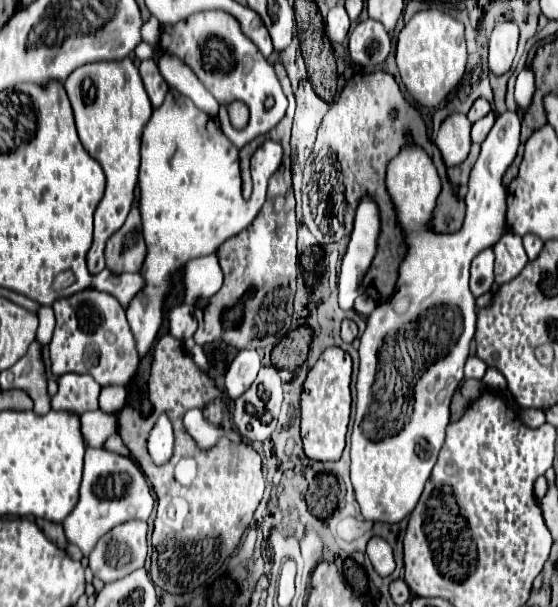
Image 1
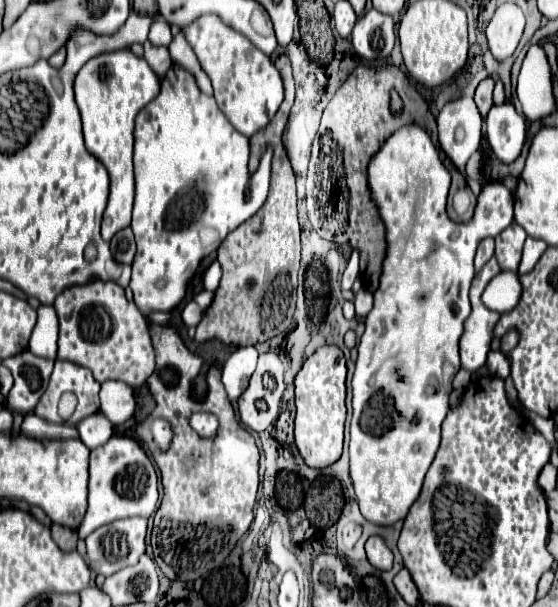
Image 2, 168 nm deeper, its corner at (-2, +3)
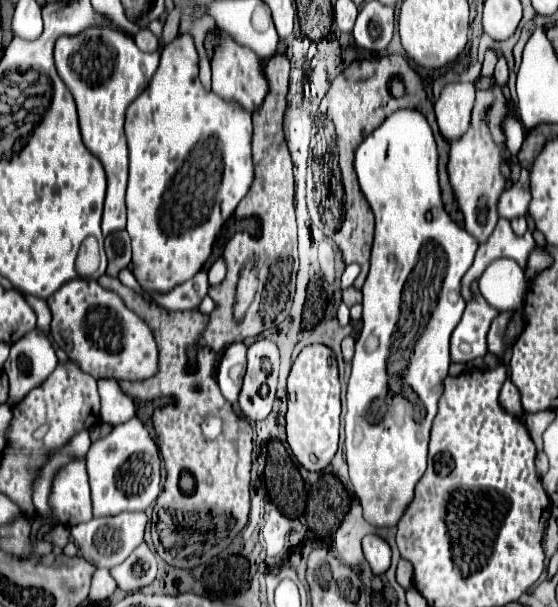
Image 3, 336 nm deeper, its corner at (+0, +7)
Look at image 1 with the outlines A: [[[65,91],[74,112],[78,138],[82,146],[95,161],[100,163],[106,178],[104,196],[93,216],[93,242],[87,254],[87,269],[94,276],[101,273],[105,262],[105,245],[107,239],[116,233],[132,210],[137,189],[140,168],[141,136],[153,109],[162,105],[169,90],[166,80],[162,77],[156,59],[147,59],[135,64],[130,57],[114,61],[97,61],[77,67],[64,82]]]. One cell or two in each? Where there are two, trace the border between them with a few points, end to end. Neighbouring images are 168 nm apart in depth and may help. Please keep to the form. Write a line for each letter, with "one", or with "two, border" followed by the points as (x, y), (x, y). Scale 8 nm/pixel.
A: two, border (138, 65), (141, 81), (153, 108)

